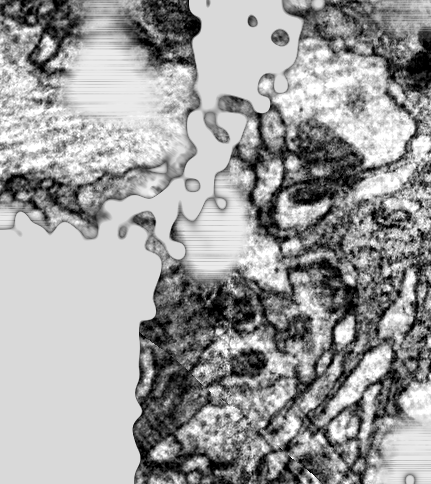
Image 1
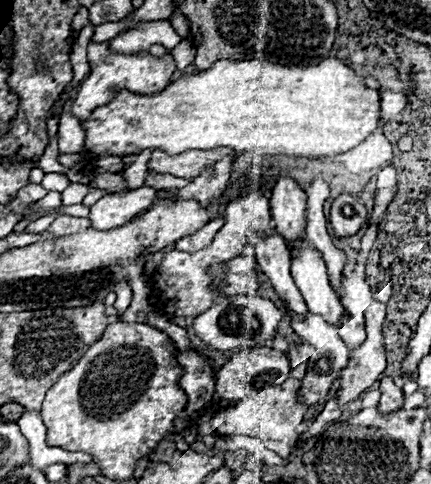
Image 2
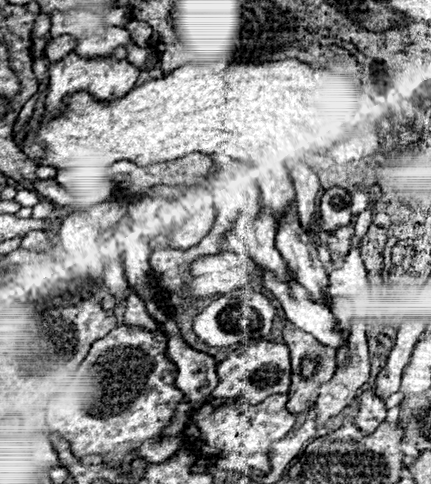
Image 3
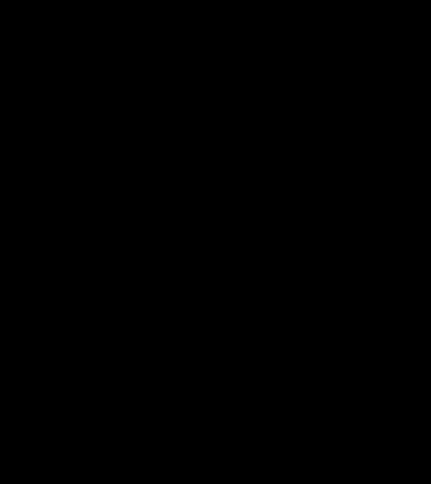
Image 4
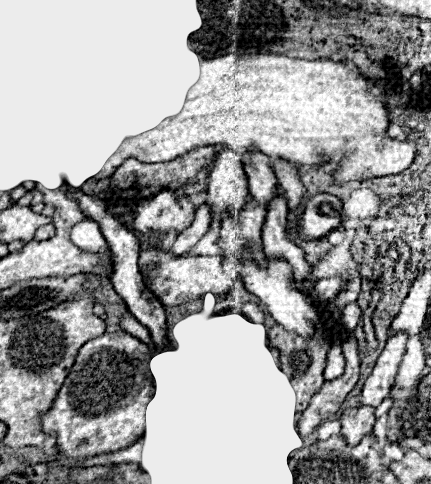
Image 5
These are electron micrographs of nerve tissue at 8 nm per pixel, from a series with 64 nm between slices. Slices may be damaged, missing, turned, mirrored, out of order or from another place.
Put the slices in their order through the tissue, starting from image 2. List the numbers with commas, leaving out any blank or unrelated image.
2, 3, 5, 1

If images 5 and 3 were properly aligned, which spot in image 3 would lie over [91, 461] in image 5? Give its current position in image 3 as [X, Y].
[101, 457]

